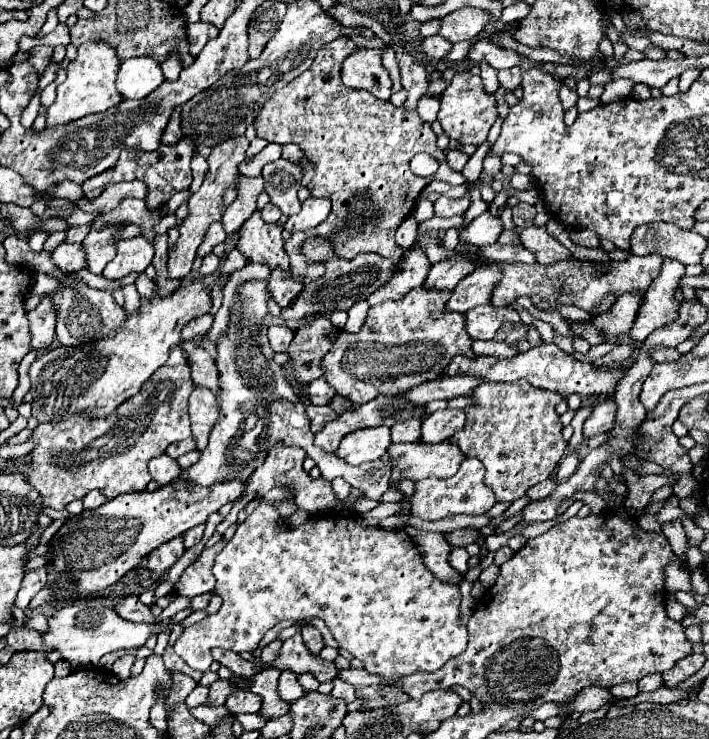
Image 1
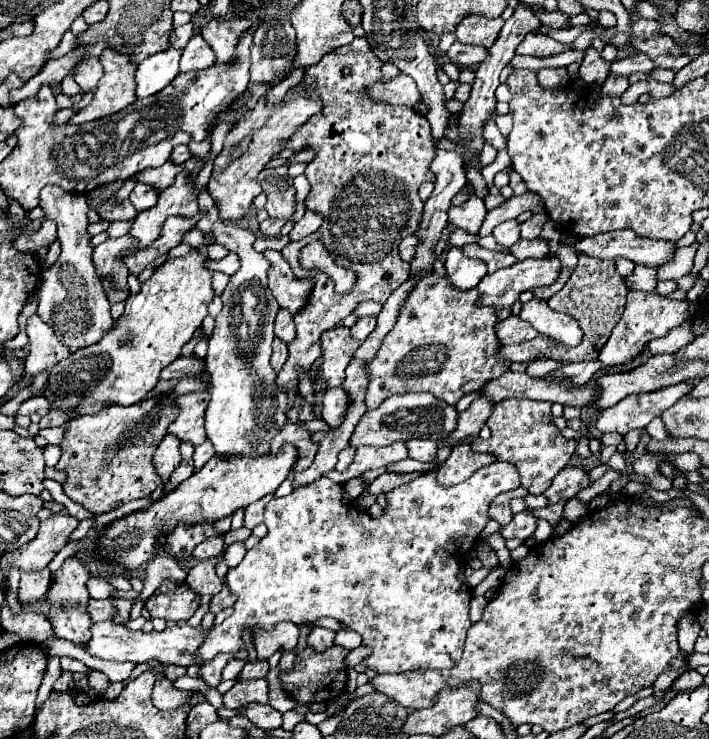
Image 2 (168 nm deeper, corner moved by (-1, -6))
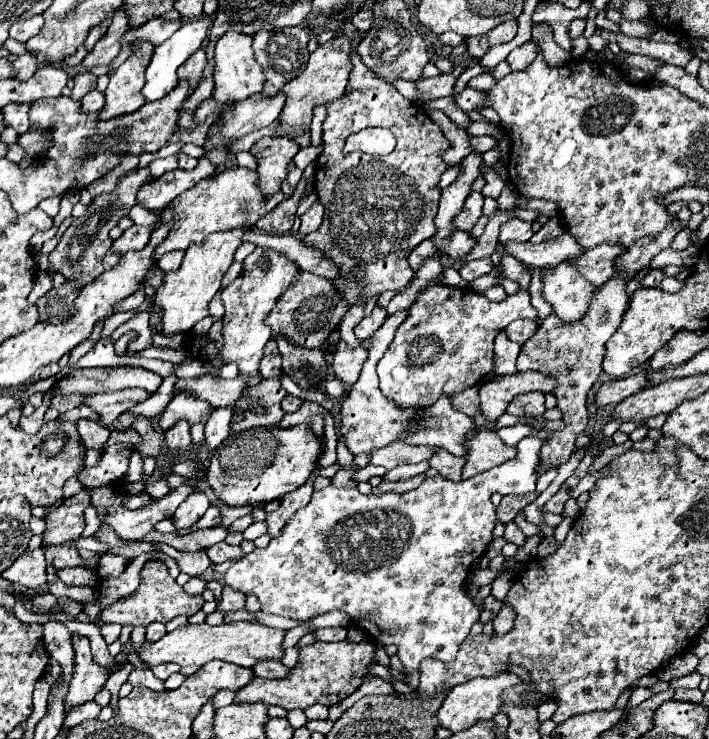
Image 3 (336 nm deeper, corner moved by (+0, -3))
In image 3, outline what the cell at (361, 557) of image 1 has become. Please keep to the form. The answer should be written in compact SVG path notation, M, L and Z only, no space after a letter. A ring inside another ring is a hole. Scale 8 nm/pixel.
M527 436L517 444L517 456L501 466L461 482L449 482L437 474L425 478L419 488L405 494L385 492L379 496L363 496L357 488L341 490L333 484L315 490L311 502L291 516L281 534L271 538L269 546L255 548L225 572L225 584L243 594L255 594L263 612L293 620L309 620L331 610L347 612L353 622L379 644L395 644L399 648L397 656L403 664L401 676L415 688L419 684L419 664L427 658L453 662L461 642L469 636L471 626L479 618L477 606L465 592L465 580L473 560L483 556L493 540L491 530L497 518L489 498L493 492L533 492L541 446L543 442L539 438Z

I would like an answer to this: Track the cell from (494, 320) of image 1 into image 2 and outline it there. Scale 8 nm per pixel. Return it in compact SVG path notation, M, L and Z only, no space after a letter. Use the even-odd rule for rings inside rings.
M512 315L506 321L496 323L496 335L498 335L500 343L506 345L506 343L530 341L530 339L534 339L538 335L538 331L534 327L530 327L530 323L526 323L520 317Z

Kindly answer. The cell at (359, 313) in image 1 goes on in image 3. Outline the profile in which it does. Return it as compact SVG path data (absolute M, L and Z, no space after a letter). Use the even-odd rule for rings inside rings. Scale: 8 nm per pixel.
M375 308L369 316L365 316L365 318L355 326L355 336L357 336L359 340L373 336L373 332L385 322L385 318L387 318L387 312L381 310L381 308Z

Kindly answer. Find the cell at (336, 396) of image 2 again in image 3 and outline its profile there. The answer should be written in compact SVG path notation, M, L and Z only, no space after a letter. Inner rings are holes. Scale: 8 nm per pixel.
M395 312L393 316L389 316L383 326L375 332L373 336L373 344L369 348L369 358L365 360L363 364L363 370L359 374L359 380L347 390L347 394L343 396L341 400L341 408L339 408L339 418L341 418L341 424L339 424L339 432L345 440L345 446L349 448L349 452L353 456L357 454L363 454L363 452L373 452L389 442L395 442L403 436L403 432L409 428L407 422L409 418L413 416L413 408L409 410L403 410L403 408L397 408L389 398L385 398L379 390L379 378L377 378L377 372L375 372L375 366L379 362L379 358L383 356L383 350L385 346L391 344L393 340L393 334L397 330L397 326L405 320L407 312Z

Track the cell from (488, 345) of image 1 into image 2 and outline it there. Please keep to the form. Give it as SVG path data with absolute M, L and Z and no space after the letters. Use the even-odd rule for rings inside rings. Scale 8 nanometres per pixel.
M578 255L578 265L576 265L572 277L548 301L548 305L550 305L550 309L564 311L566 315L570 315L578 321L580 329L584 331L582 343L576 345L576 347L568 347L568 345L560 345L560 343L548 345L548 337L538 335L536 339L532 339L528 343L502 345L500 357L508 359L508 361L520 361L520 363L528 363L528 361L534 361L538 357L554 359L554 361L572 361L572 363L596 359L600 355L604 343L608 341L614 325L620 321L620 317L624 313L626 295L628 295L628 287L624 283L624 277L618 275L614 261L602 261L602 259L594 259L594 257L588 257L588 255Z

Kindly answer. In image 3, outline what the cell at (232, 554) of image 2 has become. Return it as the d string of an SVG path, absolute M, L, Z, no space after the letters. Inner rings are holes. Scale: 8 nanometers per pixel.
M225 584L221 600L217 602L217 610L227 612L227 610L239 610L239 608L245 608L245 594L235 592L231 586Z

